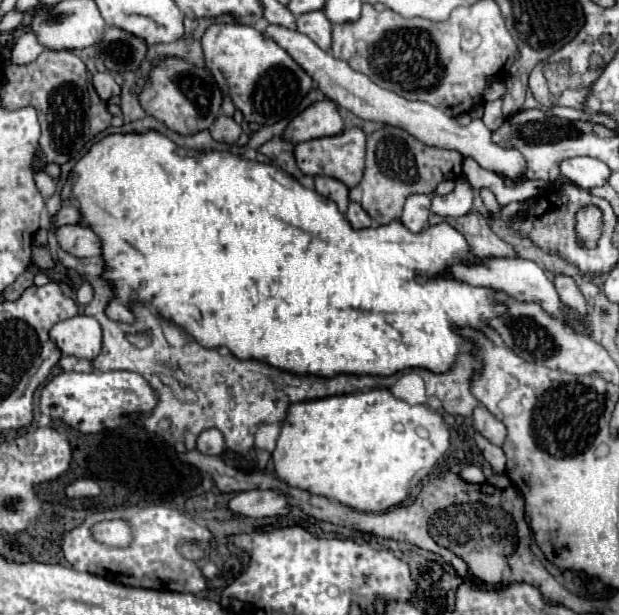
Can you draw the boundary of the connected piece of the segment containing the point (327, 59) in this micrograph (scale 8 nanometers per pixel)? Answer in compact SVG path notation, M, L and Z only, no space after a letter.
M269 24L263 32L271 40L277 40L277 44L281 44L281 48L285 48L285 52L289 52L289 56L293 56L293 60L297 60L297 64L301 64L301 68L305 68L305 72L309 72L309 76L317 82L319 90L327 98L335 100L341 108L353 112L355 116L359 116L363 120L379 122L379 124L405 128L411 136L417 136L417 140L421 140L423 144L429 144L435 148L457 150L463 156L475 158L477 164L483 166L485 170L505 174L507 178L521 178L521 174L525 170L523 156L513 148L509 150L509 148L501 148L501 146L493 144L491 132L485 128L481 118L473 118L471 124L459 126L453 116L447 116L443 110L439 110L427 102L409 102L409 100L373 84L365 74L351 70L351 66L347 62L333 58L329 52L321 50L309 36L305 36L297 30Z

